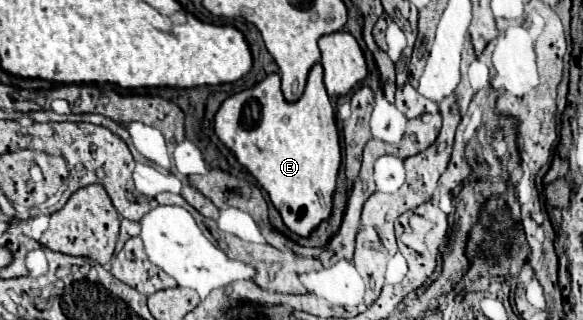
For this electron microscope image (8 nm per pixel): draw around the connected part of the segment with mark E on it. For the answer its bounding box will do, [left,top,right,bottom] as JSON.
[214,63,342,237]

